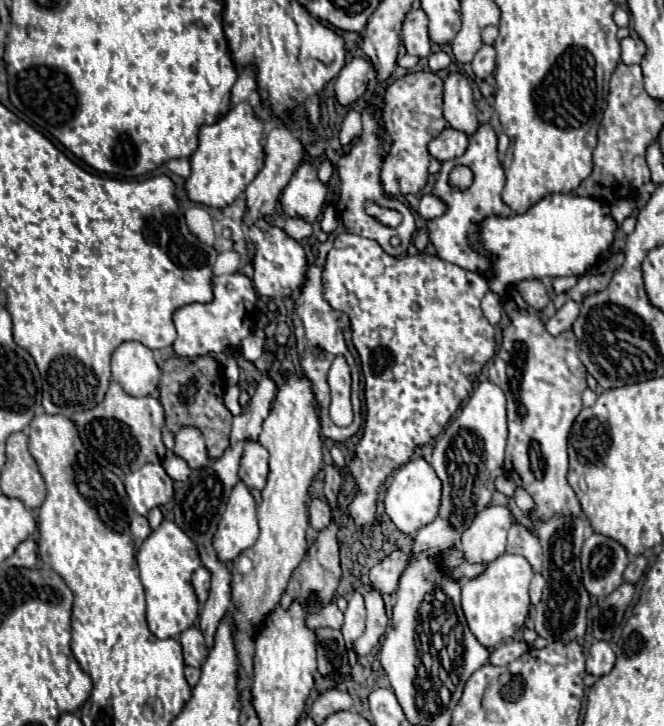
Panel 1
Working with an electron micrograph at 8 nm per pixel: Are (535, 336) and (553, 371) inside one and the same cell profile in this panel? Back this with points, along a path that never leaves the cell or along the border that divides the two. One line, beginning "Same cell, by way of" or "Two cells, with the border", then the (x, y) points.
Same cell, by way of (557, 370)

